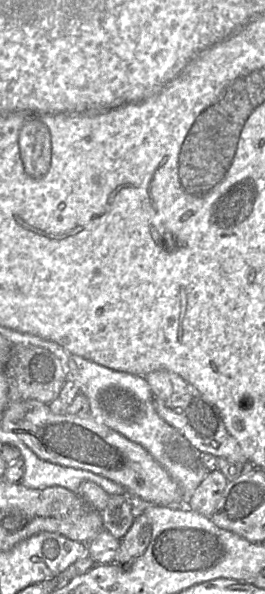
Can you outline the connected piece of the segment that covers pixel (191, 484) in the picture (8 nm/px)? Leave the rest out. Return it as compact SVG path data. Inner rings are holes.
M42 338L42 346L33 346L41 347L50 351L60 360L65 372L65 377L75 382L77 386L79 386L80 392L87 397L90 407L89 413L94 418L102 422L107 427L120 433L130 441L136 442L144 447L153 456L153 458L166 469L171 478L178 484L182 493L182 504L181 506L178 506L178 508L186 507L184 505L185 501L190 499L196 488L209 473L211 470L211 458L214 458L215 456L203 455L203 464L197 467L185 465L171 456L170 447L174 441L182 438L182 434L158 415L155 408L155 397L145 378L143 376L112 370L83 357L73 355L65 350L61 345L51 340Z

